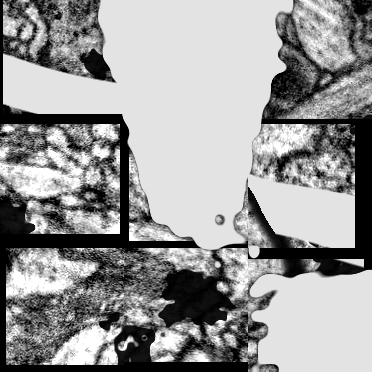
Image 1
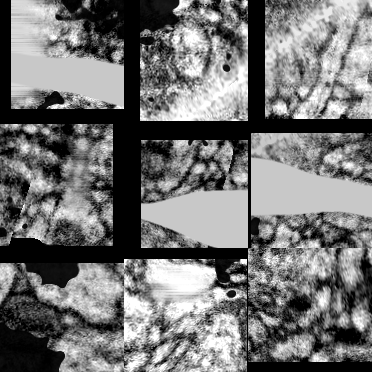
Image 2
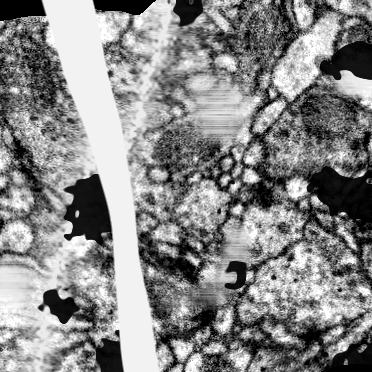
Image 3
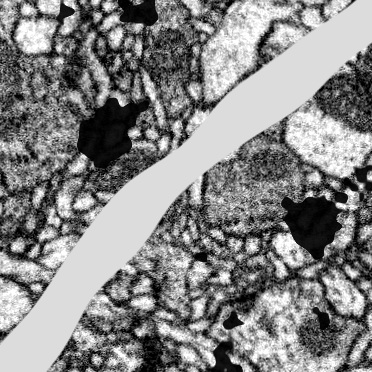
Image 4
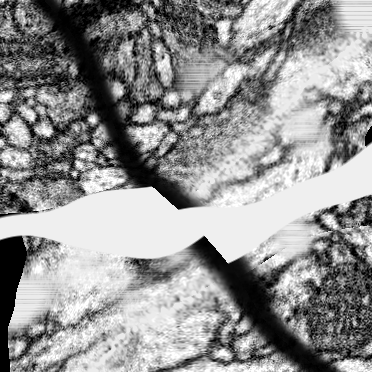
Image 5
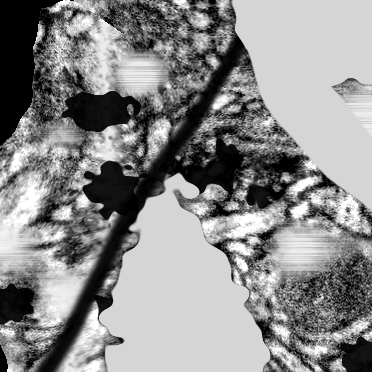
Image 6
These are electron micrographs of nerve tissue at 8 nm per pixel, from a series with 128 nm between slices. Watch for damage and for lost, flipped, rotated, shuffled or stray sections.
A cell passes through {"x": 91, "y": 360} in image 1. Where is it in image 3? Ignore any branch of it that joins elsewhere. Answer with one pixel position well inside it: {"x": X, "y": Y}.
{"x": 86, "y": 369}

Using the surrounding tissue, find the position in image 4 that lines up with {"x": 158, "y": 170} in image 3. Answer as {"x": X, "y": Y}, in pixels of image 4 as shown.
{"x": 84, "y": 197}

